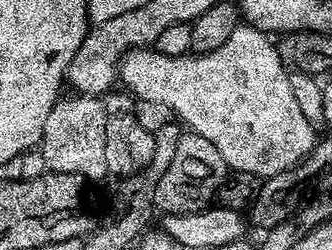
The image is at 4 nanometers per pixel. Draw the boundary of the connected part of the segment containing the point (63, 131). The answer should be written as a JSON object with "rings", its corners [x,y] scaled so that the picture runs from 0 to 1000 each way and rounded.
{"rings":[[[217,376],[172,400],[139,472],[133,544],[114,608],[133,620],[133,672],[148,688],[229,696],[256,724],[301,720],[328,700],[319,664],[319,472],[313,420],[274,376]]]}

